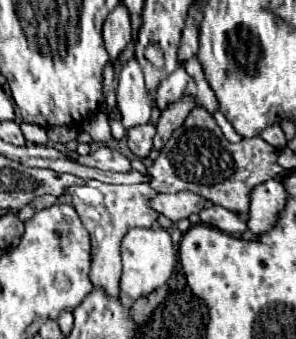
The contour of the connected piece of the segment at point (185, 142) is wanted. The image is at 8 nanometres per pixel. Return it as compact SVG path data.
M196 105L182 127L176 129L170 141L162 147L148 171L152 175L150 187L158 193L166 193L166 189L188 189L214 205L222 205L234 213L248 213L252 187L278 177L278 149L268 145L262 137L230 143L214 117L204 107Z

